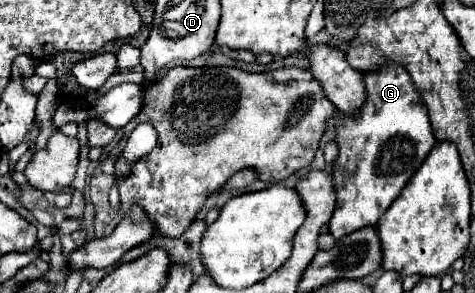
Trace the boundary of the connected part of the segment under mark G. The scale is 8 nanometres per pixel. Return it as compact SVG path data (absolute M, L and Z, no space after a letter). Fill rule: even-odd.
M387 64L385 68L379 68L373 74L365 74L365 86L367 86L367 102L363 104L361 112L357 116L345 116L343 126L337 132L339 158L333 162L337 206L329 220L329 232L335 240L339 240L345 234L351 234L355 230L361 230L365 226L375 226L377 220L381 218L381 214L401 194L403 186L417 172L417 168L423 164L429 150L437 142L433 138L433 128L429 124L425 104L421 102L421 96L417 94L417 90L403 66Z

